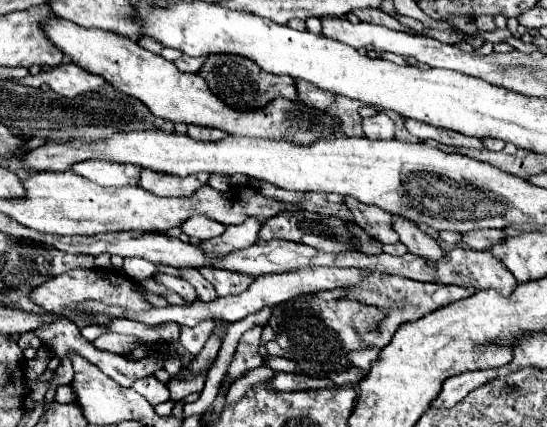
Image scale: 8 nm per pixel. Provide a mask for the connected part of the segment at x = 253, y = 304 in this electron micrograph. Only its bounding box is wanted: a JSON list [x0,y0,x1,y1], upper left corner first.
[80,267,368,327]

